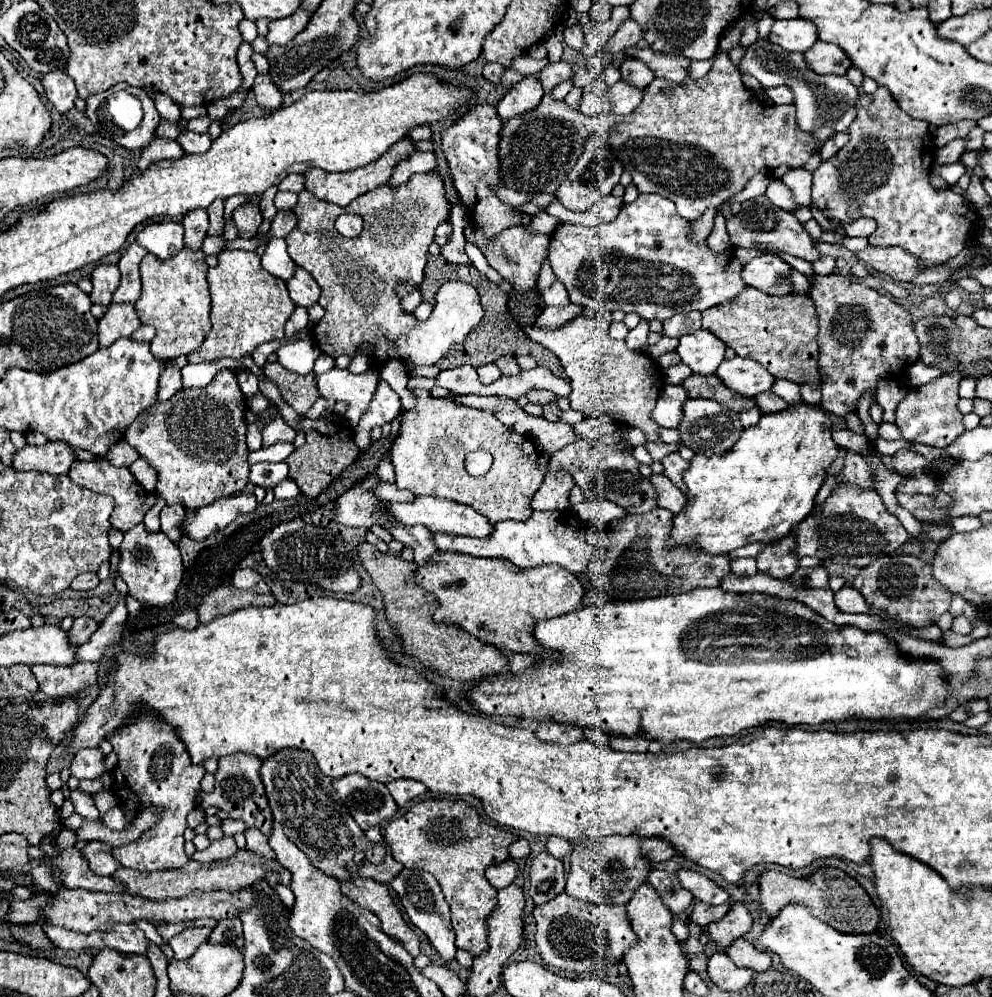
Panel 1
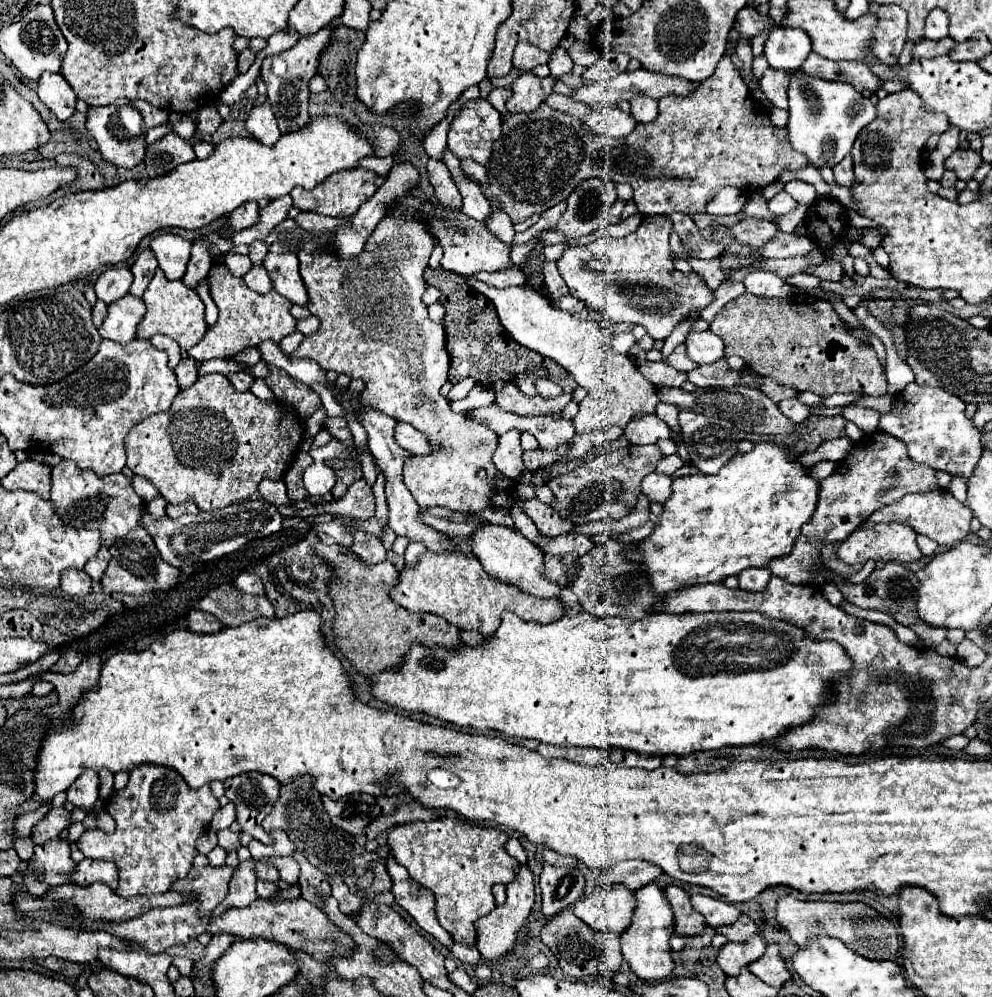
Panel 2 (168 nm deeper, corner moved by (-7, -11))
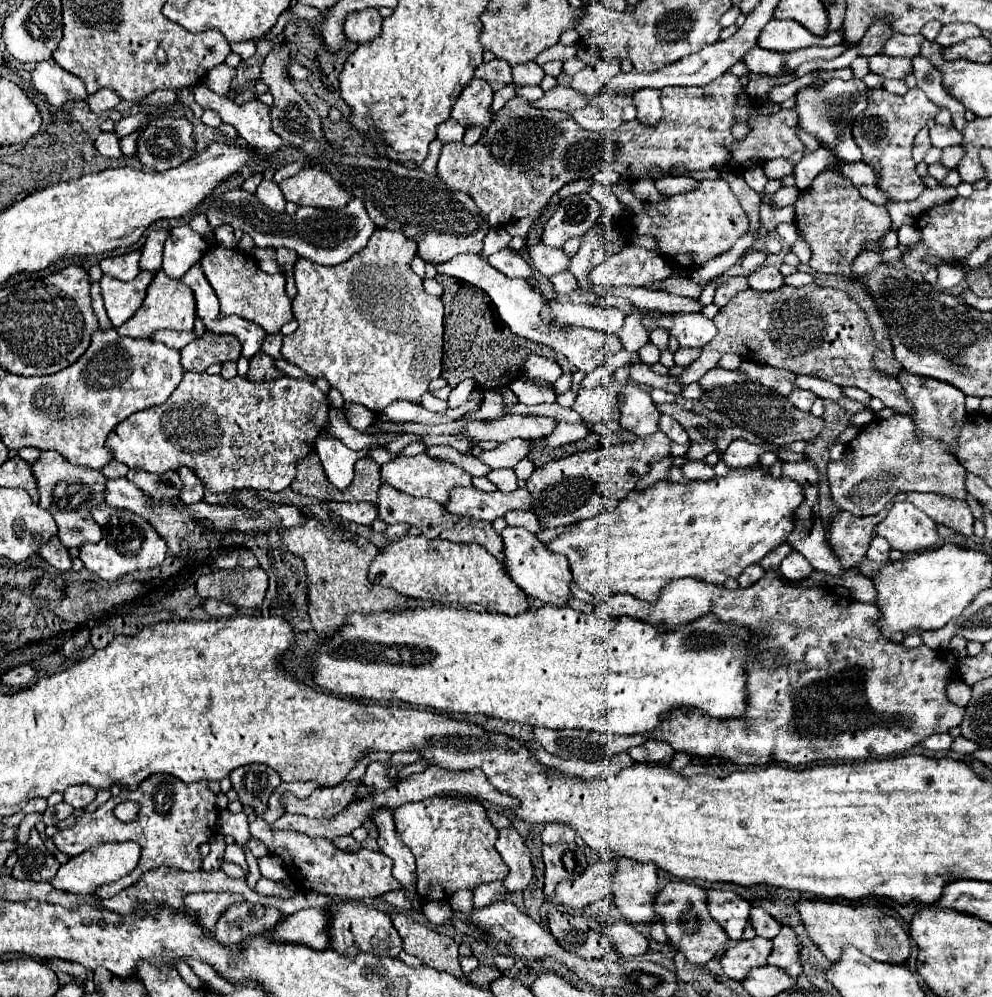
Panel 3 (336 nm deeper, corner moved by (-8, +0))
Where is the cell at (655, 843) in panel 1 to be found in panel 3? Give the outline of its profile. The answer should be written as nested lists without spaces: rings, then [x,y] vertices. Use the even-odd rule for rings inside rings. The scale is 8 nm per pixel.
[[[597,862],[597,864],[589,866],[579,878],[559,884],[553,898],[549,898],[549,900],[567,904],[573,910],[585,908],[611,894],[611,886],[613,886],[611,876],[613,874],[615,874],[615,862]]]

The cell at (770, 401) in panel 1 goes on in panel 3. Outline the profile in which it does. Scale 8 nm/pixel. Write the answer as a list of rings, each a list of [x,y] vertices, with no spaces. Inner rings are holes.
[[[795,388],[795,390],[793,390],[789,396],[787,396],[787,400],[789,400],[789,402],[795,406],[795,408],[809,412],[809,410],[811,410],[811,406],[813,406],[815,394],[813,394],[813,392],[809,392],[809,390]]]

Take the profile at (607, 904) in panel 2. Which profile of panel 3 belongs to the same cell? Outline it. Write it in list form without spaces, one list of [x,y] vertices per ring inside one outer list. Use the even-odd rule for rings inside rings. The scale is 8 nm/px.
[[[621,918],[613,920],[613,924],[603,924],[603,934],[611,938],[623,956],[639,956],[647,950],[647,938],[633,924]]]

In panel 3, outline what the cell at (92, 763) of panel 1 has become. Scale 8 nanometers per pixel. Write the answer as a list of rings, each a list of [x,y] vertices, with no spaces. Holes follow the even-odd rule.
[[[73,784],[63,794],[65,794],[65,802],[71,804],[73,808],[85,808],[87,804],[91,804],[95,800],[97,790],[87,784]]]

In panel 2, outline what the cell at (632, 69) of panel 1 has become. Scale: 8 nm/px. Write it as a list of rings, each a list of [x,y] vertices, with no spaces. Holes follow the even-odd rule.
[[[636,95],[630,101],[630,107],[632,107],[632,115],[638,123],[650,123],[658,117],[658,101],[652,99],[652,97]]]

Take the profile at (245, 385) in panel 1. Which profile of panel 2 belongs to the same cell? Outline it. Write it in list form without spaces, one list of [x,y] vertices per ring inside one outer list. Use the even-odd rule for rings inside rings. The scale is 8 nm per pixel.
[[[244,371],[230,373],[228,379],[230,379],[230,385],[234,385],[234,389],[238,389],[238,391],[248,391],[250,385],[252,385],[252,381],[254,381],[254,379],[252,379],[250,375],[246,375]]]

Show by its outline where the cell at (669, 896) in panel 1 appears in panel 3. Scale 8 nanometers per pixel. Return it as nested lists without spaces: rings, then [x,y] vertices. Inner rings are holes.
[[[673,880],[659,892],[655,900],[655,912],[661,916],[665,932],[669,936],[669,944],[673,944],[675,950],[685,952],[689,962],[695,964],[709,962],[719,950],[725,948],[725,942],[729,940],[727,934],[723,934],[723,930],[719,930],[719,926],[715,926],[713,918],[709,916],[703,894],[705,890],[691,882]]]

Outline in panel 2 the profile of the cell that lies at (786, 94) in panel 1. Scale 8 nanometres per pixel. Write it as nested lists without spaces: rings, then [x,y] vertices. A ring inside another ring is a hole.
[[[768,67],[760,79],[764,95],[770,99],[774,107],[788,109],[788,85],[790,85],[790,73],[788,71],[776,71],[774,67]]]

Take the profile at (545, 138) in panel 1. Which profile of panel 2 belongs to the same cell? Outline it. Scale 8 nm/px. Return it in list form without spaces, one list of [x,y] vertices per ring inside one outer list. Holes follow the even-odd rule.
[[[728,55],[722,57],[714,75],[702,83],[702,87],[690,97],[662,97],[660,115],[652,123],[638,123],[636,129],[620,139],[608,139],[596,133],[590,133],[580,119],[560,113],[548,105],[540,105],[534,113],[512,113],[502,121],[502,135],[494,143],[494,153],[490,157],[488,183],[478,183],[484,197],[490,205],[500,205],[512,223],[520,223],[530,215],[540,215],[556,203],[564,201],[580,181],[598,177],[602,181],[628,183],[634,191],[634,203],[644,215],[660,213],[692,213],[704,211],[706,201],[720,187],[736,187],[746,193],[758,191],[772,181],[782,171],[798,171],[808,165],[806,155],[794,151],[788,143],[788,131],[774,127],[768,119],[768,113],[762,113],[752,101],[748,85],[738,75],[734,63]]]

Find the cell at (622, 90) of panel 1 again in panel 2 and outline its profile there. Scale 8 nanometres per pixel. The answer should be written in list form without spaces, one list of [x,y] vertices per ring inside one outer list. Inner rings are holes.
[[[602,107],[592,109],[590,115],[582,117],[582,123],[588,125],[594,133],[600,133],[604,137],[626,137],[634,131],[636,121],[632,115],[622,113],[618,107]]]

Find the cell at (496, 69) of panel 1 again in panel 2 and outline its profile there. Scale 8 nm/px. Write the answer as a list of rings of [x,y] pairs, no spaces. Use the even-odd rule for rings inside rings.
[[[492,89],[492,93],[488,95],[488,101],[494,105],[496,111],[500,111],[502,115],[506,113],[506,101],[510,99],[510,89]]]

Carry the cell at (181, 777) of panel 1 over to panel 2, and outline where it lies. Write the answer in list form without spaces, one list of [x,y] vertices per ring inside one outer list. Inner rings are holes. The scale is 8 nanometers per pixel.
[[[138,765],[130,771],[126,789],[116,791],[106,801],[106,811],[114,817],[116,831],[104,833],[100,829],[86,829],[78,839],[78,849],[90,859],[116,861],[120,867],[118,895],[166,893],[176,879],[190,873],[192,859],[198,853],[196,839],[208,831],[218,807],[220,803],[208,785],[190,789],[182,777],[168,767]]]

